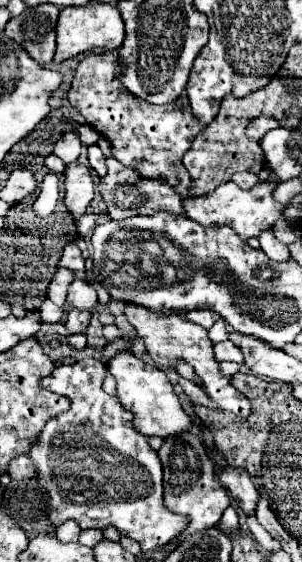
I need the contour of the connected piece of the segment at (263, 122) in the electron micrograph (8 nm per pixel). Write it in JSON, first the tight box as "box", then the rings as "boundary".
{"box":[246,117,278,141],"boundary":[[[256,117],[256,121],[250,121],[246,127],[246,137],[252,141],[260,141],[270,129],[276,129],[278,121],[270,117]]]}

